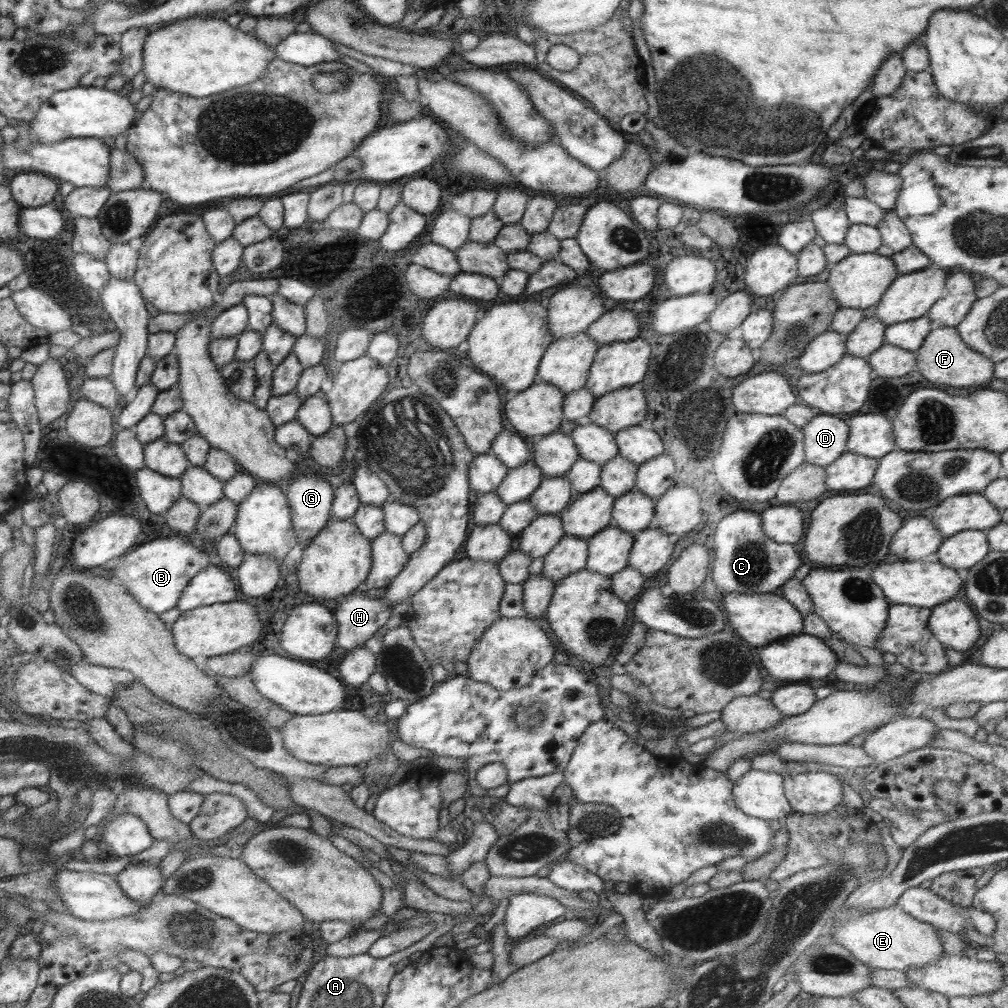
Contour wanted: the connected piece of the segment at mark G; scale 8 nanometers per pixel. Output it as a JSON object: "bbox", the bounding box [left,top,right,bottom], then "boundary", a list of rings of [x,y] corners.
{"bbox":[286,475,335,550],"boundary":[[[297,475],[286,492],[292,511],[292,526],[302,550],[332,520],[335,487],[320,476]]]}

